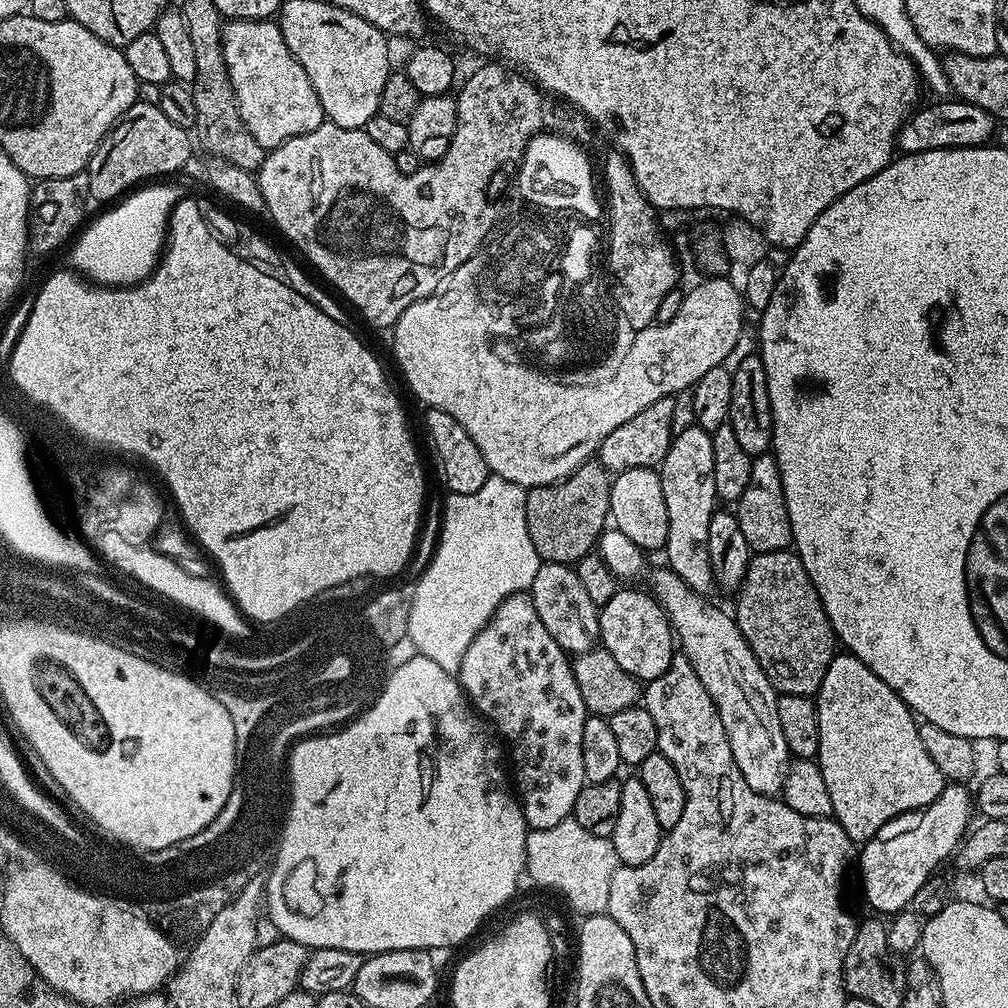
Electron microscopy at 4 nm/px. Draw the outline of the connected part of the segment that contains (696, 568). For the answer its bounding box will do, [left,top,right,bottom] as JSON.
[658,427,718,594]

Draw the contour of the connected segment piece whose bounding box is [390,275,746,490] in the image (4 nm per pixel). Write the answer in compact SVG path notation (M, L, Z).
M723 275L706 279L710 280L704 280L697 288L684 292L682 306L670 322L652 322L649 328L637 331L618 370L614 370L610 378L594 382L564 384L535 366L503 360L488 345L489 333L483 321L476 321L473 305L470 302L456 304L455 294L447 290L414 302L414 306L396 319L390 329L392 352L396 355L397 366L404 371L409 390L424 406L442 410L462 425L462 430L474 438L474 446L482 450L491 475L520 484L525 490L542 487L566 479L587 460L593 459L599 453L600 443L606 434L618 430L622 422L630 422L638 410L646 410L646 406L658 402L663 396L673 397L677 392L691 389L706 370L723 365L726 354L734 350L738 338L745 333L746 305L742 293L733 288Z

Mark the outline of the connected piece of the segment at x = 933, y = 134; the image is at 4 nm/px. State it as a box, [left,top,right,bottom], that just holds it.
[896,98,998,153]

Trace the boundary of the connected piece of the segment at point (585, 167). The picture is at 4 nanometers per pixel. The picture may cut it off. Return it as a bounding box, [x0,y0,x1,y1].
[518,130,606,216]

